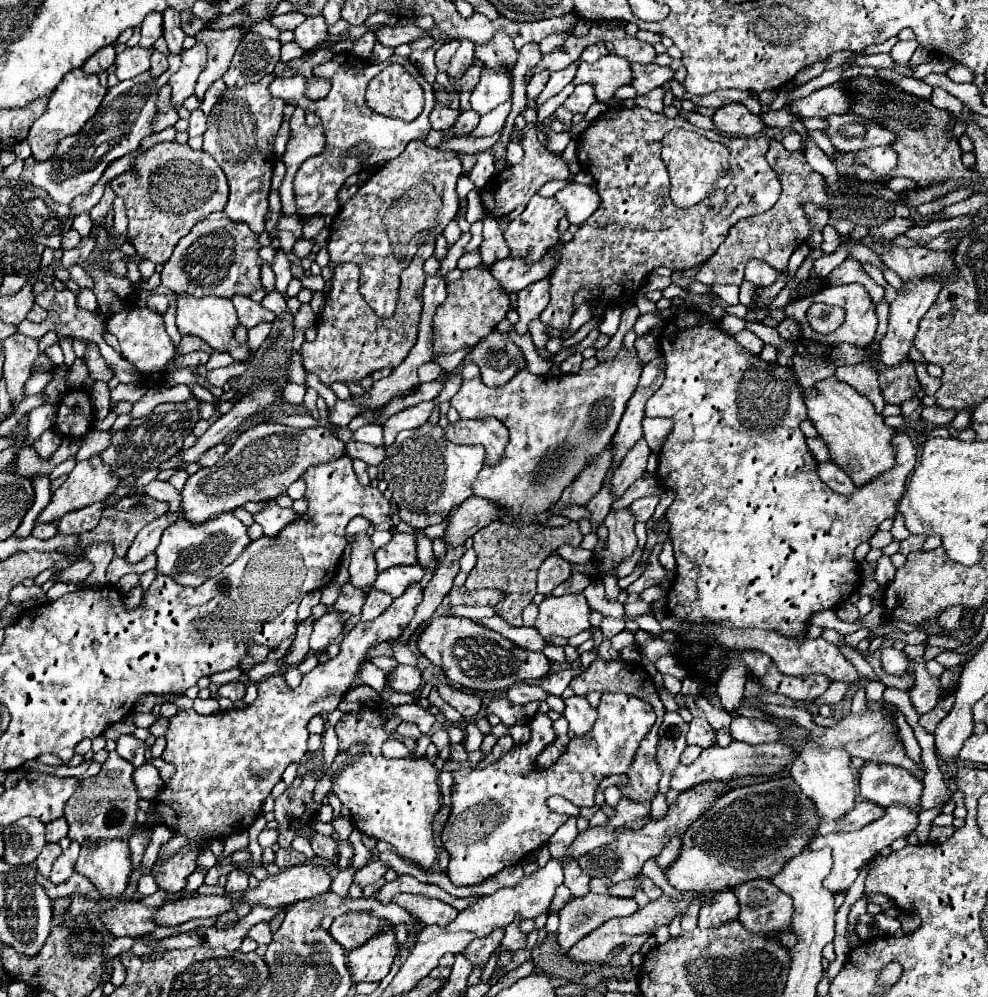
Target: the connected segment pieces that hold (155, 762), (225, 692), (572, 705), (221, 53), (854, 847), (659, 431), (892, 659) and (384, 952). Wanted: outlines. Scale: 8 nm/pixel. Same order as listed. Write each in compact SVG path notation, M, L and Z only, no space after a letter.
M161 757L150 760L149 763L151 763L155 767L159 766L159 772L160 772L161 778L165 783L169 782L175 773L174 765L171 763L165 762Z
M233 681L233 683L221 685L221 687L217 689L217 693L219 693L219 697L227 697L227 699L231 699L231 701L239 701L239 699L243 699L243 695L245 695L245 683L243 683L243 681Z
M577 695L565 699L565 711L563 711L563 715L569 721L569 729L577 737L589 733L589 729L593 727L595 719L597 719L597 711L587 703L585 697L577 697Z
M233 25L233 27L225 29L225 31L203 29L195 37L197 37L197 41L207 43L207 47L209 47L207 67L199 75L199 81L197 81L197 87L195 87L195 97L199 101L203 101L203 95L211 87L211 83L221 79L225 75L225 71L229 69L229 61L231 61L231 57L235 53L237 45L245 37L245 33L241 33L241 29L237 29L237 25Z
M891 805L885 815L865 827L861 827L859 831L841 831L841 833L829 833L829 835L817 835L813 839L811 849L823 849L825 845L831 847L833 851L833 867L831 873L825 877L823 885L825 889L829 889L831 893L839 893L839 891L847 891L851 887L851 883L857 879L859 871L863 865L867 865L869 861L873 861L879 851L887 845L891 845L895 839L899 837L907 837L915 827L917 827L917 813L907 809L905 805Z
M645 417L643 419L643 437L645 437L645 441L653 453L661 451L663 441L665 441L671 427L673 427L671 419L661 419L661 417L657 417L657 419Z
M889 647L887 651L883 651L881 667L883 667L885 673L889 673L889 675L901 675L901 673L905 673L907 665L909 665L907 657L901 651L897 651L893 647Z
M387 919L383 921L385 925L389 925L385 933L379 933L365 945L359 945L357 949L349 951L347 957L353 981L381 981L389 973L399 943L395 937L395 925Z

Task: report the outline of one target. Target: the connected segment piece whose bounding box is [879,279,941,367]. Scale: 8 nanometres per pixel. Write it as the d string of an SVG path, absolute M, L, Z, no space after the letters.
M925 279L925 281L917 283L917 285L907 283L905 285L905 293L897 295L895 303L891 305L891 313L889 313L889 331L883 337L883 341L879 343L879 347L881 347L881 355L879 357L881 357L881 363L885 367L895 367L899 363L909 361L909 351L913 347L913 337L915 337L915 333L919 329L919 321L929 311L929 307L937 299L939 291L941 291L941 283L937 283L933 279Z

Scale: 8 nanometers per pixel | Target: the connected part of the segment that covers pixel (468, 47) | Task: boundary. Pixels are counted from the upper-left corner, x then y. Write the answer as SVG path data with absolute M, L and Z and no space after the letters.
M461 41L461 49L457 51L457 57L451 61L451 67L449 67L449 71L447 71L447 75L449 77L459 77L461 73L463 73L463 69L465 67L469 67L469 63L473 61L473 45L469 43L469 41Z

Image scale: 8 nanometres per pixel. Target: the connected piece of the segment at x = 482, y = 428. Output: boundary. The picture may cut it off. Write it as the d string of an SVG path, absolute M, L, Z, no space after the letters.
M487 417L481 421L469 421L459 419L457 423L451 423L445 429L445 435L451 443L461 445L477 445L481 443L485 447L485 463L495 465L495 461L501 459L501 453L505 451L505 445L509 443L509 431L501 421Z

